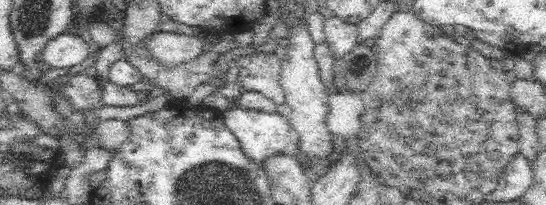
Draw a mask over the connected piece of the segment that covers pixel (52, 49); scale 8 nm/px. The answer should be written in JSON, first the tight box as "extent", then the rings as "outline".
{"extent":[42,34,94,70],"outline":[[[59,34],[47,42],[42,50],[44,62],[51,67],[75,70],[84,67],[87,60],[94,56],[94,46],[75,34]]]}

